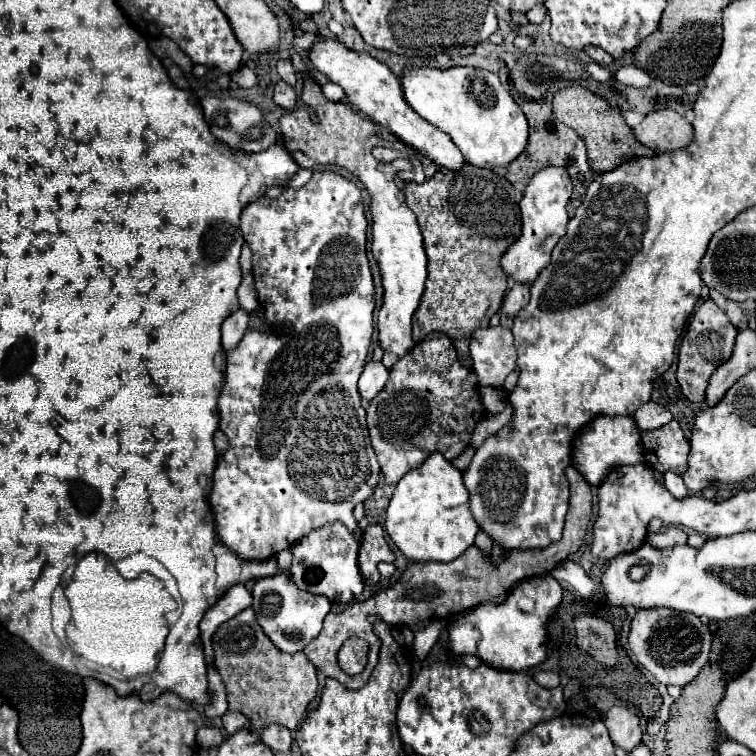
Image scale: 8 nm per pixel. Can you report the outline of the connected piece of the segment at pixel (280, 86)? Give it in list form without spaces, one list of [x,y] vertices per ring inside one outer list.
[[[279,81],[273,87],[273,101],[283,109],[293,109],[297,105],[297,93],[291,85],[287,85],[285,81]]]

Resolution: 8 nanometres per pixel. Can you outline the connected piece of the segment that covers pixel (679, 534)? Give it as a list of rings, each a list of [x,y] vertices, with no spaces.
[[[663,529],[659,533],[649,533],[647,541],[655,549],[663,549],[663,547],[673,547],[673,545],[685,545],[687,535],[681,529]]]

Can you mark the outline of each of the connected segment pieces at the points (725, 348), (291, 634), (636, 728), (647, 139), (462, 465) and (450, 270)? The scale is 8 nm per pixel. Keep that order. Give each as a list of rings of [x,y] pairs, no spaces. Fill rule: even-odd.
[[[707,299],[695,311],[695,315],[691,317],[689,327],[683,335],[683,341],[681,341],[681,347],[679,347],[679,363],[677,363],[677,381],[681,385],[681,393],[689,401],[703,401],[705,399],[705,387],[707,387],[707,381],[709,381],[711,373],[721,363],[725,363],[733,353],[735,335],[737,335],[735,325],[729,321],[725,311],[715,305],[713,299]]]
[[[289,549],[276,555],[277,563],[281,569],[275,573],[275,577],[261,577],[253,587],[253,611],[257,615],[257,623],[263,627],[265,635],[285,653],[297,653],[303,651],[311,639],[315,639],[321,631],[321,623],[325,615],[331,609],[331,601],[323,595],[315,595],[309,591],[299,589],[291,577],[288,568],[292,562],[293,555]]]
[[[611,707],[603,715],[603,723],[609,729],[611,741],[615,745],[623,747],[625,751],[633,749],[643,739],[643,729],[641,729],[639,717],[633,711],[625,709],[625,707]]]
[[[663,109],[647,115],[641,125],[633,129],[639,143],[659,153],[685,149],[693,141],[691,123],[675,111]]]
[[[467,447],[455,461],[451,461],[457,469],[461,469],[461,471],[465,471],[467,469],[467,465],[471,463],[471,459],[473,459],[473,453],[475,453],[475,447]]]
[[[463,165],[459,171],[439,169],[421,185],[405,183],[403,191],[421,225],[429,259],[425,293],[413,315],[413,337],[421,341],[433,331],[447,335],[455,343],[459,361],[471,367],[471,359],[463,359],[469,357],[471,335],[489,325],[507,291],[507,277],[499,269],[499,259],[521,233],[517,207],[521,193],[505,177],[473,165]]]

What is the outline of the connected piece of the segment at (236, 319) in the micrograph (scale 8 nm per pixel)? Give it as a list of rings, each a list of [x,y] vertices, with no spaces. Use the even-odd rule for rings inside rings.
[[[237,309],[231,317],[227,317],[227,321],[223,323],[223,329],[221,329],[223,349],[233,349],[241,341],[243,333],[247,329],[247,323],[249,323],[249,313],[245,309]]]

